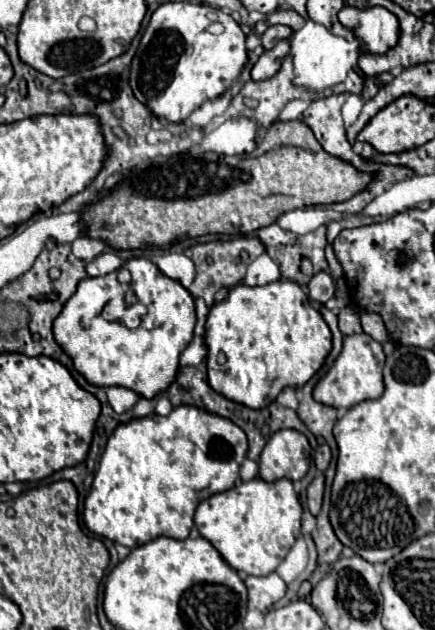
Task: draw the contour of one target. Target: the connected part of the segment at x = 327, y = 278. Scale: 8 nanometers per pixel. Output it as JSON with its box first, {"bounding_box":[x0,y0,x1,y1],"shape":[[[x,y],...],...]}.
{"bounding_box":[308,272,336,304],"shape":[[[318,272],[318,274],[312,276],[312,280],[308,284],[308,290],[310,290],[310,300],[326,304],[334,296],[336,286],[334,286],[334,280],[328,272]]]}

